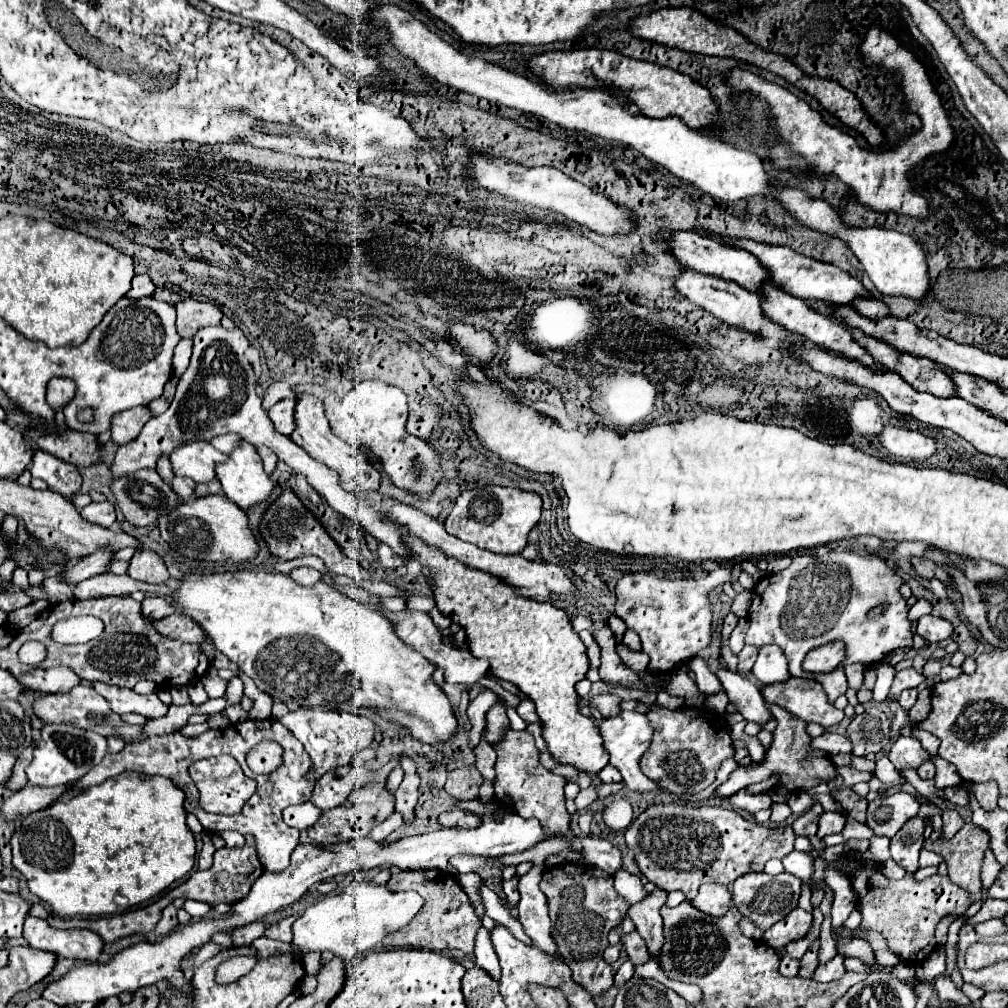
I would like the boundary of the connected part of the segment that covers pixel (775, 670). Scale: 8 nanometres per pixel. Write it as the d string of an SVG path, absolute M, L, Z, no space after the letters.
M762 646L758 660L752 668L752 674L762 682L762 684L772 684L772 682L782 682L786 678L790 678L790 672L786 668L786 656L784 652L774 646Z

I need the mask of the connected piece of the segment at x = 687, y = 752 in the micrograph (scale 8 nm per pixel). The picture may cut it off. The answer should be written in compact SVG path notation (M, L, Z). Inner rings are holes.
M684 708L656 710L646 714L654 726L652 744L640 760L642 772L672 794L694 794L710 786L722 760L734 756L734 746L728 734L728 722L714 710Z

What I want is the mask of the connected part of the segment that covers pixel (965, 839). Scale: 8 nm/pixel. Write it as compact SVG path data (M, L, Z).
M968 822L950 840L930 842L928 848L946 860L950 880L968 890L974 900L980 900L980 870L984 852L990 848L990 834L978 826L970 834L966 830Z

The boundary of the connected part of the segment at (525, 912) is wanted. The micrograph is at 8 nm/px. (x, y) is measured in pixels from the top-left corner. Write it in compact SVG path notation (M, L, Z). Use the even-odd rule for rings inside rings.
M532 866L532 870L520 878L518 892L518 920L524 926L524 932L532 938L534 946L542 948L548 954L558 954L556 944L550 936L550 916L546 906L546 896L538 888L544 866Z

